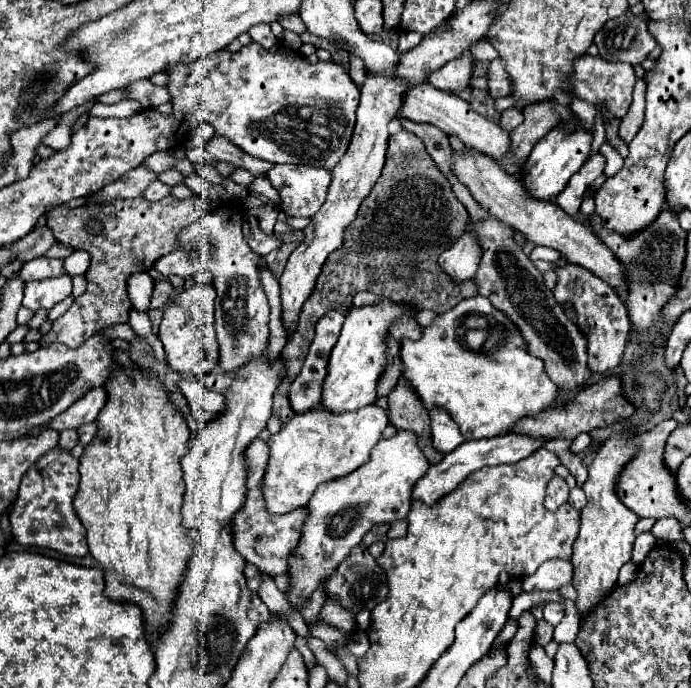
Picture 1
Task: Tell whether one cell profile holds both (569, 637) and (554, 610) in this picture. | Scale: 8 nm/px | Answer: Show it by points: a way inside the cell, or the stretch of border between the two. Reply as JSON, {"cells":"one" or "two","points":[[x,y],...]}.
{"cells":"two","points":[[554,626],[557,626],[559,623],[561,623],[563,617],[565,616],[565,606],[563,602]]}

